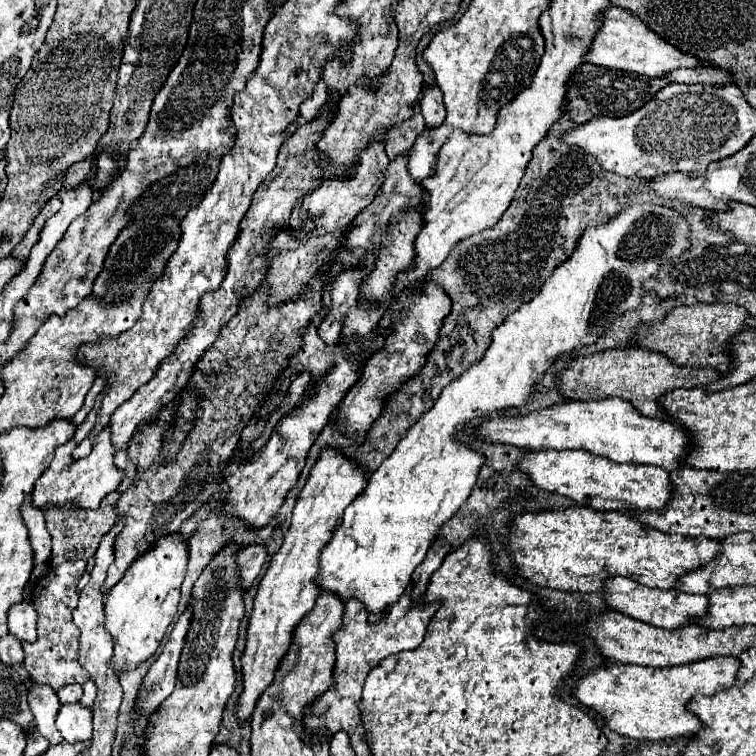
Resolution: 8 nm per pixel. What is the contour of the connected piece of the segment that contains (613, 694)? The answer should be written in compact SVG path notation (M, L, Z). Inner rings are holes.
M714 656L668 668L610 664L580 676L578 684L572 688L572 696L580 704L598 712L610 730L628 738L662 740L694 736L702 728L702 724L694 714L686 710L686 704L694 694L710 696L724 688L730 688L736 680L738 666L738 658L734 656Z

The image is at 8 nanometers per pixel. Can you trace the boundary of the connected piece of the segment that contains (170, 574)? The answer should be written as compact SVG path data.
M176 534L164 536L150 552L140 556L124 574L124 578L114 586L104 600L104 628L114 640L114 656L110 668L120 674L134 670L146 662L156 648L160 646L166 628L172 624L178 600L180 584L184 580L188 566L188 544L182 542Z

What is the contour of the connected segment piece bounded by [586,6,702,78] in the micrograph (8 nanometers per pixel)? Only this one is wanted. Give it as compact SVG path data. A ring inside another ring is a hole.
M608 6L602 12L602 22L590 42L586 60L592 64L598 64L598 66L604 66L604 68L636 72L636 74L642 74L648 78L664 76L666 72L676 70L676 68L702 66L702 62L698 62L696 58L692 58L688 54L682 54L680 50L676 50L674 46L664 42L658 34L648 30L646 24L640 22L634 14L630 14L628 10L616 8L616 6Z

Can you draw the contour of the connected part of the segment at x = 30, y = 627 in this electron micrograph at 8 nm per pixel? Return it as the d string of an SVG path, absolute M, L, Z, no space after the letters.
M30 602L14 604L8 610L10 634L20 642L36 642L36 610Z

